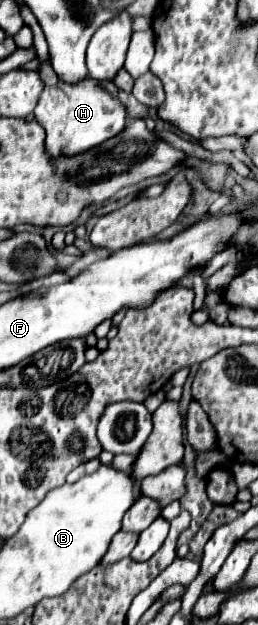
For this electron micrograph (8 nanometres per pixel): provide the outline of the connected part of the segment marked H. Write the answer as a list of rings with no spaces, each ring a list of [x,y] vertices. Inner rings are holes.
[[[49,63],[41,65],[41,75],[45,79],[45,91],[41,93],[41,99],[35,107],[35,121],[47,133],[45,151],[49,157],[81,155],[83,151],[105,143],[107,139],[119,135],[119,131],[125,129],[125,105],[119,99],[111,97],[107,91],[103,91],[95,79],[89,77],[77,85],[63,83],[57,79]]]

